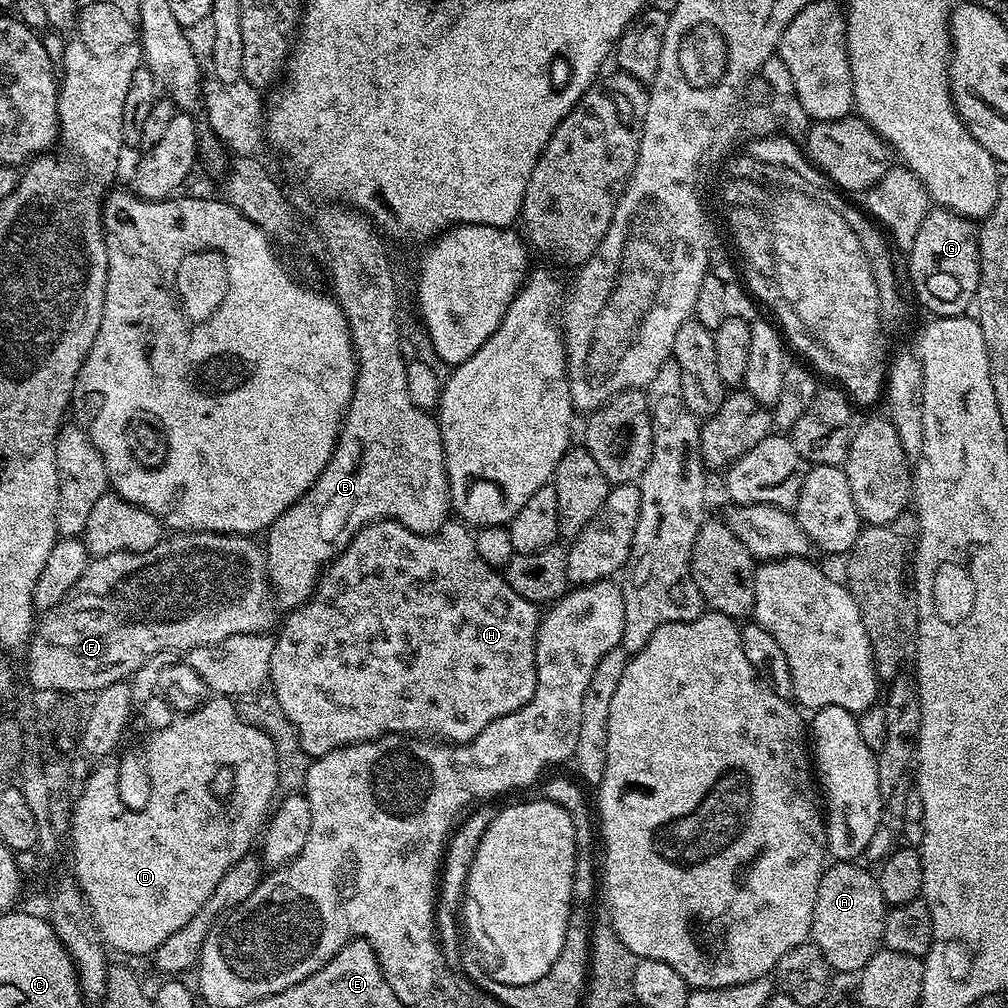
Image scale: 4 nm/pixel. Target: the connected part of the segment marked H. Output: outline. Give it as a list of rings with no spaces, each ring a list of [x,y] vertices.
[[[376,520],[372,524],[368,524],[352,541],[348,543],[344,549],[336,555],[336,559],[327,565],[321,571],[314,587],[311,589],[308,601],[301,608],[296,608],[284,620],[284,625],[280,628],[276,640],[272,644],[272,653],[270,654],[270,670],[268,671],[268,684],[270,690],[278,698],[278,706],[282,706],[282,710],[286,713],[286,718],[290,718],[290,722],[294,722],[294,726],[298,730],[298,738],[302,742],[302,750],[306,750],[309,758],[325,756],[339,748],[345,748],[347,744],[361,744],[363,740],[376,740],[380,736],[390,736],[393,734],[423,734],[428,738],[435,738],[440,742],[449,744],[471,744],[474,738],[478,738],[478,734],[482,734],[482,730],[486,730],[486,726],[490,726],[490,722],[494,722],[499,716],[505,716],[511,712],[516,712],[522,706],[526,706],[526,702],[530,702],[530,698],[536,692],[536,631],[540,625],[541,609],[535,604],[531,604],[526,598],[522,598],[522,594],[514,594],[514,590],[510,590],[510,586],[504,581],[503,575],[497,569],[491,568],[486,562],[482,562],[481,556],[478,554],[478,546],[476,545],[475,535],[470,531],[469,525],[463,522],[446,522],[440,531],[430,535],[423,536],[414,530],[410,530],[406,526],[402,526],[396,520]]]

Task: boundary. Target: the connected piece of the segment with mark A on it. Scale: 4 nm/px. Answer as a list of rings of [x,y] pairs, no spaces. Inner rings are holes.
[[[832,862],[825,867],[820,876],[818,898],[814,902],[811,943],[824,955],[828,967],[833,973],[859,973],[870,962],[870,958],[880,951],[884,938],[884,919],[889,914],[889,905],[884,903],[879,879],[867,872],[867,867],[859,868],[856,862]]]

